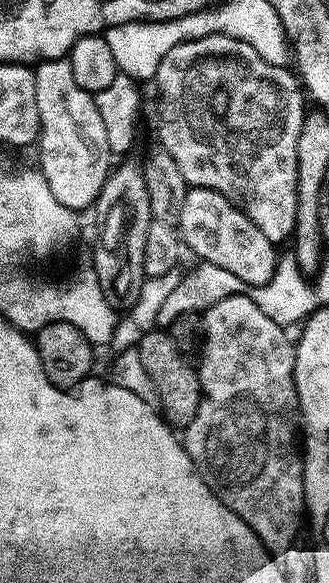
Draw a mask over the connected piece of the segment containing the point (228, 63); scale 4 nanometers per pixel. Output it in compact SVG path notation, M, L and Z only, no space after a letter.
M214 34L177 44L177 48L165 52L153 85L159 89L158 145L164 146L169 156L173 156L188 187L209 188L225 196L261 228L269 241L276 244L282 244L286 238L288 241L295 233L297 144L305 117L305 96L298 77L287 66L274 66L269 60L261 60L249 44L224 34Z

